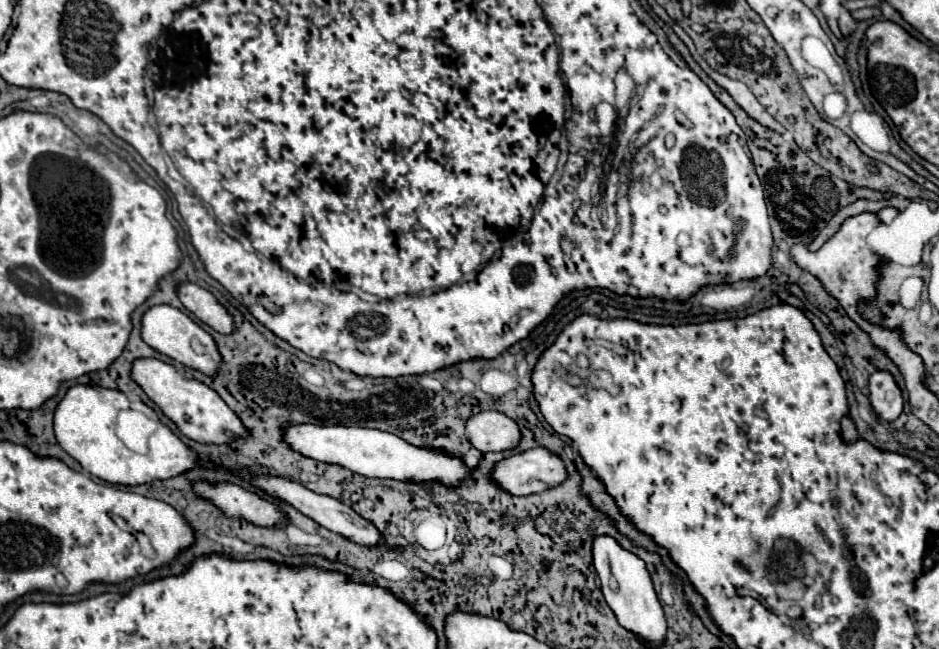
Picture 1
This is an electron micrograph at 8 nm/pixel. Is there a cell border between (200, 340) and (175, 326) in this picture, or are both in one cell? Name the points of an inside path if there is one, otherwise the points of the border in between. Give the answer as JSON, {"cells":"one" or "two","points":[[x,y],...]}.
{"cells":"one","points":[[191,328]]}

